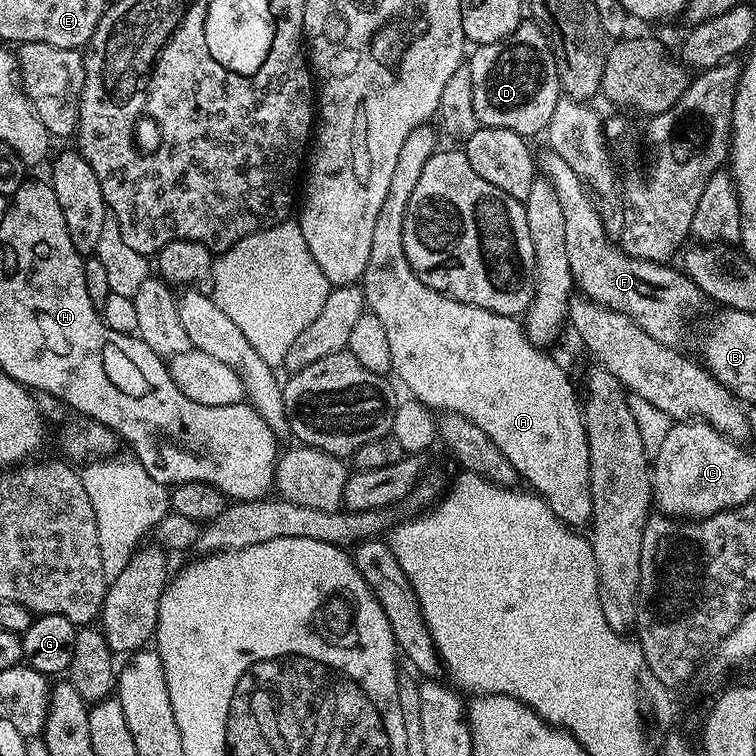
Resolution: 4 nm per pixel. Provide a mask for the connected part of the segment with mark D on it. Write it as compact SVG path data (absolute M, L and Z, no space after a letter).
M522 22L511 32L503 42L490 42L489 44L479 45L475 49L476 52L467 57L466 67L470 70L470 79L474 81L474 114L478 114L478 122L485 128L505 128L506 130L514 130L519 136L525 138L533 138L545 131L550 122L550 118L554 114L554 106L558 106L558 102L562 98L562 89L560 86L560 68L556 64L556 53L552 44L548 41L548 35L541 30L540 25L535 22Z

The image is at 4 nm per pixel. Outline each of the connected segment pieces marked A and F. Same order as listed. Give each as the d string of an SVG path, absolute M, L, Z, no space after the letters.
M435 127L415 128L410 134L410 138L406 138L406 143L398 154L398 166L394 166L394 175L390 177L390 190L386 190L386 202L382 202L382 210L378 210L378 218L374 218L374 234L370 241L370 262L366 262L366 270L362 281L364 303L367 311L373 312L382 321L382 327L386 330L390 345L392 372L412 391L409 393L415 399L419 400L421 404L425 404L427 408L439 410L441 413L462 414L467 420L474 422L474 426L478 426L478 430L486 430L490 442L494 442L494 446L498 446L498 450L502 450L502 454L506 454L506 458L510 458L510 466L514 466L517 477L523 483L525 480L528 483L525 485L547 502L550 510L554 510L554 514L563 524L569 526L580 526L576 524L587 525L592 519L587 430L584 428L582 400L580 396L579 398L576 397L576 388L572 385L567 370L554 357L547 356L544 353L547 351L543 347L537 346L529 340L528 333L524 331L523 323L517 317L494 314L490 310L482 310L473 304L458 302L448 293L439 292L430 286L426 286L426 282L422 282L422 278L418 278L418 274L414 274L414 270L406 258L406 250L402 242L402 226L406 222L406 206L410 206L410 194L414 194L414 186L418 186L418 177L422 175L422 166L426 166L426 162L430 162L430 158L438 151L436 136L438 137L438 132Z
M544 150L544 153L539 153L538 168L554 186L562 205L562 215L566 222L566 254L570 261L573 285L594 303L629 316L639 328L646 330L646 334L650 334L650 338L671 348L679 349L680 343L688 336L684 323L687 322L688 315L699 306L700 300L702 301L702 293L698 290L696 283L689 276L684 275L683 271L676 269L675 272L671 268L673 266L671 263L634 258L622 251L619 243L606 234L602 226L602 218L598 218L598 210L594 210L594 202L588 196L588 191L585 190L584 183L580 181L578 174L574 174L573 168L556 152Z

